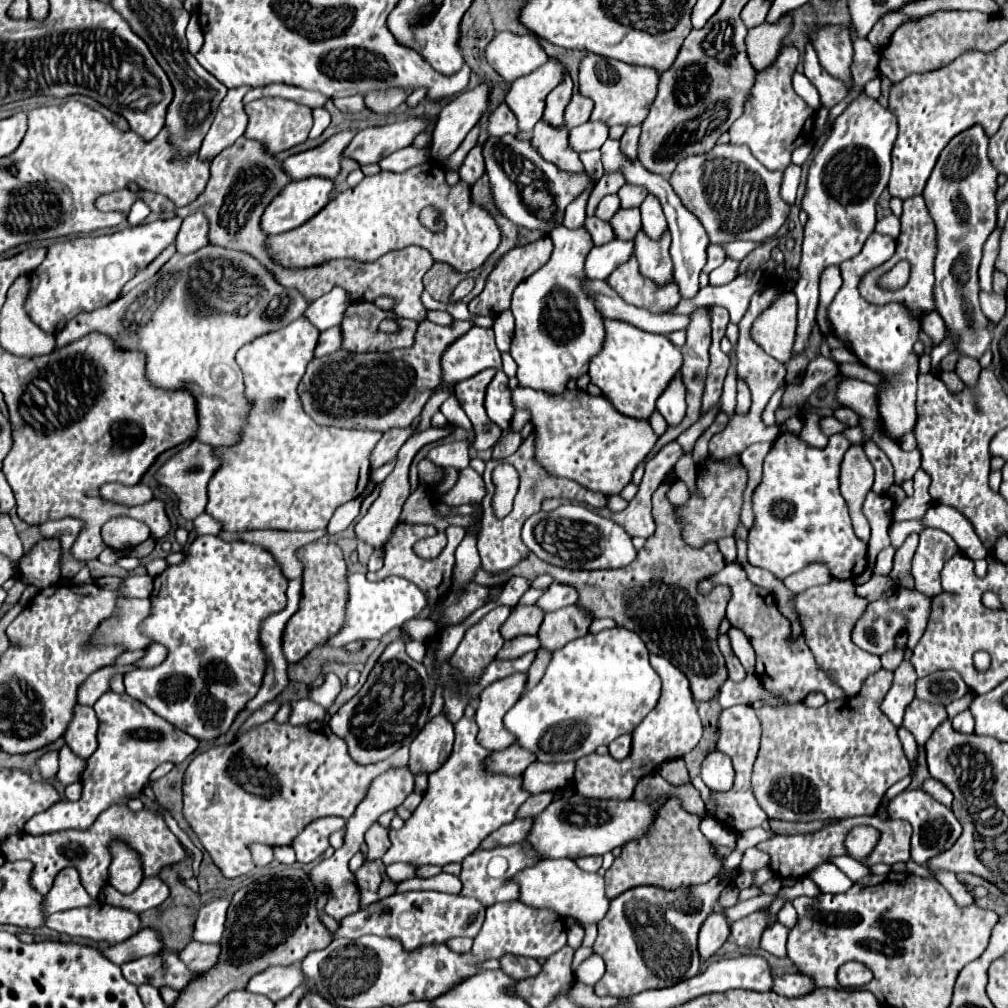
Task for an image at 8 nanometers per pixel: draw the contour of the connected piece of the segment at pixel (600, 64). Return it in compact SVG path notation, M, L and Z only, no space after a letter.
M590 53L580 61L578 83L580 83L580 93L594 101L594 111L590 117L592 121L602 121L608 127L612 125L628 127L628 125L640 125L646 119L648 109L656 97L658 73L648 67L628 65L622 61L604 59Z

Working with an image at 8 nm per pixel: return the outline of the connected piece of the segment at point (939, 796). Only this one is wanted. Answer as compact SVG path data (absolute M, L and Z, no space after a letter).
M930 777L930 779L924 781L922 789L924 789L928 795L932 795L938 803L942 803L942 805L946 805L946 807L952 805L952 793L950 793L940 781L936 781L936 779Z

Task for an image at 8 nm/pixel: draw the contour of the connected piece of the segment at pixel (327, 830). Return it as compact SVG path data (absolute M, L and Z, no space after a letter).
M322 817L312 821L294 841L292 847L296 849L296 859L300 863L310 863L316 857L320 857L328 847L330 841L328 837L334 831L340 831L346 825L346 821L342 817Z

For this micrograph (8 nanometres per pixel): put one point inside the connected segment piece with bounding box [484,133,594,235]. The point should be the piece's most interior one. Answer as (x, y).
(530, 191)

